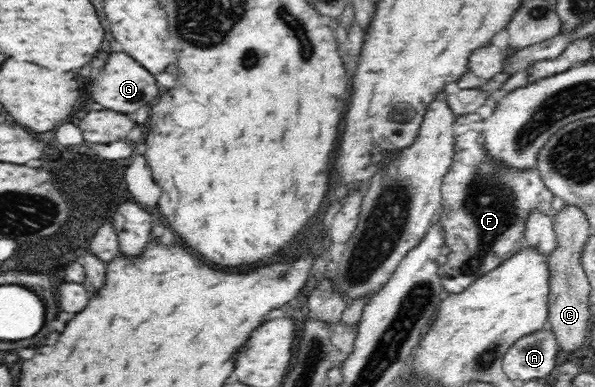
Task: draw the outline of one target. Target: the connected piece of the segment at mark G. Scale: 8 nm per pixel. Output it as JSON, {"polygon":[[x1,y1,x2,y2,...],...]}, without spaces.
{"polygon":[[124,51,112,52,106,58,106,64,96,78,98,78,96,86,92,82,94,100,98,100,104,108,112,108,112,110,126,112,126,114,132,114,132,112,140,110,142,106,150,104,160,94,160,86,156,84,154,76,144,66,140,65,140,62]]}

